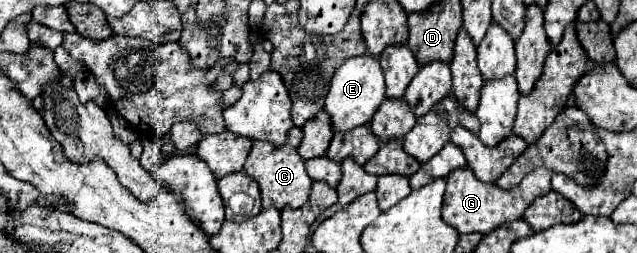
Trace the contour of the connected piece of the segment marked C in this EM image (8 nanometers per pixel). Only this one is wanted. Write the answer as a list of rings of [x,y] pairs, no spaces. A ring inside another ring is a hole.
[[[253,141],[251,153],[245,161],[245,173],[257,181],[259,191],[261,191],[261,199],[263,199],[263,209],[283,209],[283,207],[291,207],[291,209],[299,209],[311,191],[313,181],[309,179],[307,171],[305,171],[305,161],[299,157],[297,147],[273,147],[267,141]]]

